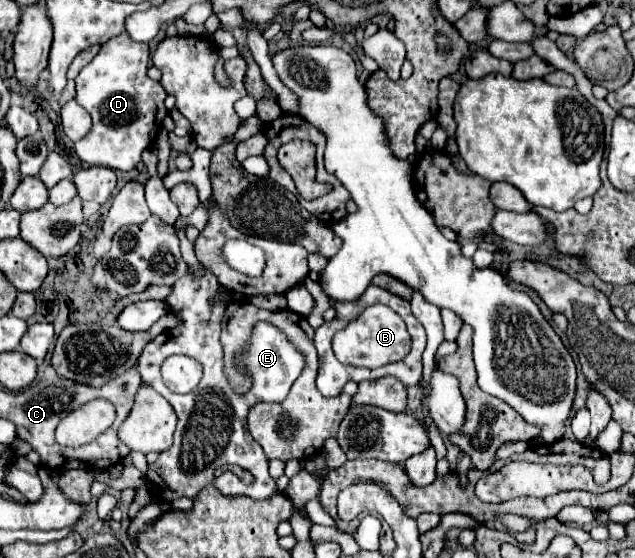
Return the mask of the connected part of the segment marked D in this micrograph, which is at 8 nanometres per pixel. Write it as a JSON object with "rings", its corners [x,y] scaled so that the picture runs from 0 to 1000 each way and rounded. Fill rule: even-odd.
{"rings":[[[187,61],[165,75],[156,90],[156,97],[146,104],[143,115],[137,115],[124,136],[118,140],[121,151],[121,183],[143,204],[146,226],[131,251],[118,254],[118,272],[124,287],[137,290],[140,297],[165,297],[175,305],[209,305],[222,290],[222,272],[235,265],[235,258],[244,254],[247,233],[254,229],[250,204],[260,204],[260,165],[257,154],[231,136],[231,115],[235,115],[235,82],[206,72],[200,61]]]}

